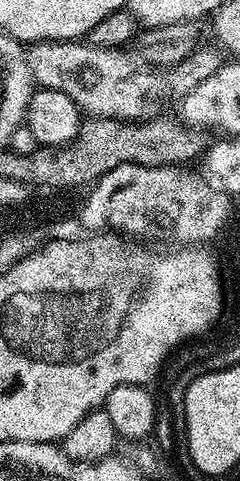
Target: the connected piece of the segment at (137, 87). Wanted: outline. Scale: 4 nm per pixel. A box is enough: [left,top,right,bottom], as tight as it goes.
[27,40,222,122]

